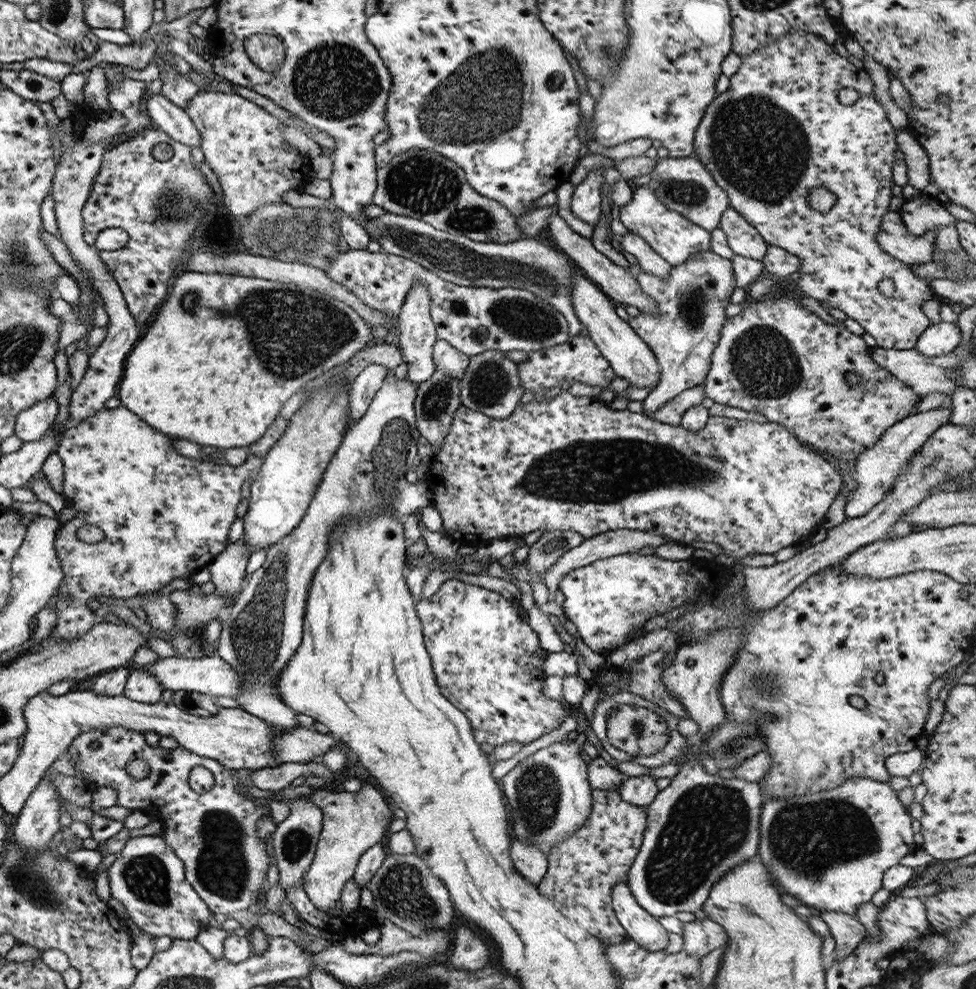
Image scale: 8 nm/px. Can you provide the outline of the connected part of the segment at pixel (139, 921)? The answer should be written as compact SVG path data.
M161 836L129 837L117 858L106 868L110 898L125 909L126 916L145 934L195 941L212 912L184 879L183 863Z

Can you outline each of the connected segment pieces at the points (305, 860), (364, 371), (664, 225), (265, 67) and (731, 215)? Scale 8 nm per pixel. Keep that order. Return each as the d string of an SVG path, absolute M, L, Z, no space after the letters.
M295 798L290 801L289 815L276 825L271 837L271 861L278 868L278 883L286 891L305 874L311 864L314 850L320 835L322 812L306 798Z
M370 364L359 369L351 378L348 390L348 418L356 421L365 414L373 395L381 388L386 374L390 374L383 365Z
M633 186L631 201L620 208L619 220L628 232L637 234L651 250L654 250L665 262L671 266L681 264L690 254L709 251L710 232L683 218L683 216L668 210L663 204L653 197L649 186Z
M257 33L243 40L247 56L258 69L272 73L282 68L284 46L278 38L265 33Z
M730 207L721 214L718 228L725 234L726 244L735 255L760 261L768 245L750 224Z

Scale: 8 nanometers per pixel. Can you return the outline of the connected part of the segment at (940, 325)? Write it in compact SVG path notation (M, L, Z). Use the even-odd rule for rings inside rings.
M941 321L930 323L917 337L914 349L925 356L946 355L960 344L960 338L956 324Z

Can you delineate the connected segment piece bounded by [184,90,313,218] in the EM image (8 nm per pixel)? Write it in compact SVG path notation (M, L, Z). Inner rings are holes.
M197 91L184 106L200 136L200 149L221 190L223 208L243 218L253 215L263 205L281 205L281 195L289 190L303 192L303 185L309 184L313 176L309 170L311 159L301 155L296 147L290 147L281 133L282 123L263 108L237 95L215 91Z

